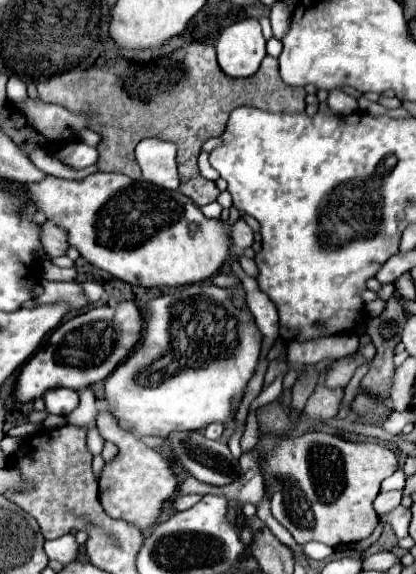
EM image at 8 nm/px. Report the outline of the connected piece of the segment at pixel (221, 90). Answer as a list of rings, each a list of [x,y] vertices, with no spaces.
[[[201,42],[185,44],[169,56],[149,64],[119,58],[103,64],[101,68],[57,74],[41,80],[37,84],[37,92],[45,102],[57,102],[65,108],[85,110],[91,114],[91,130],[103,138],[103,142],[97,146],[97,166],[101,172],[119,172],[139,180],[141,170],[135,162],[135,146],[143,138],[175,142],[181,178],[179,190],[197,206],[215,202],[219,196],[215,182],[205,180],[199,174],[197,156],[201,154],[205,140],[223,134],[231,110],[239,106],[289,114],[301,114],[305,110],[305,88],[293,88],[281,80],[277,58],[267,56],[259,70],[249,78],[231,78],[219,68],[215,48]]]

